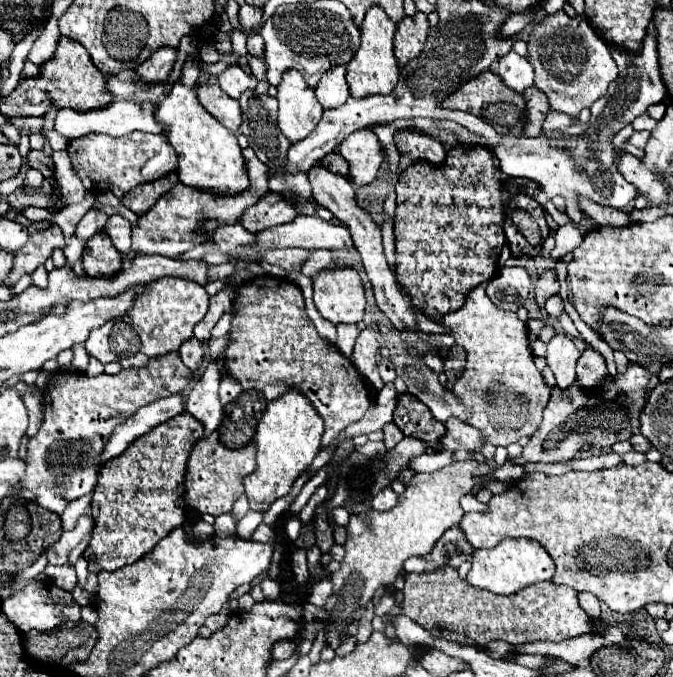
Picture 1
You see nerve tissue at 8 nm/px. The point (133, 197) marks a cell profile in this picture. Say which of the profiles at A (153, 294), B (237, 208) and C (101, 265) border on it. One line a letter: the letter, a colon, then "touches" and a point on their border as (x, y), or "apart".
A: apart
B: touches (159, 198)
C: apart

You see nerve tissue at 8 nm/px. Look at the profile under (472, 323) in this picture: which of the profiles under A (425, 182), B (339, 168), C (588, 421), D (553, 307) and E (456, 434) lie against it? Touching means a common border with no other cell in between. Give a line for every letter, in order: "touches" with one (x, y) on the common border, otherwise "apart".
A: touches (462, 302)
B: apart
C: touches (542, 414)
D: apart
E: touches (478, 431)

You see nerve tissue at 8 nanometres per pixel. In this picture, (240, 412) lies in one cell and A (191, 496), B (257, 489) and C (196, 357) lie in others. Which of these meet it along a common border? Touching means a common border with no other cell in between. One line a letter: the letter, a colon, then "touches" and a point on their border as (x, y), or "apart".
A: touches (227, 446)
B: touches (259, 420)
C: apart

